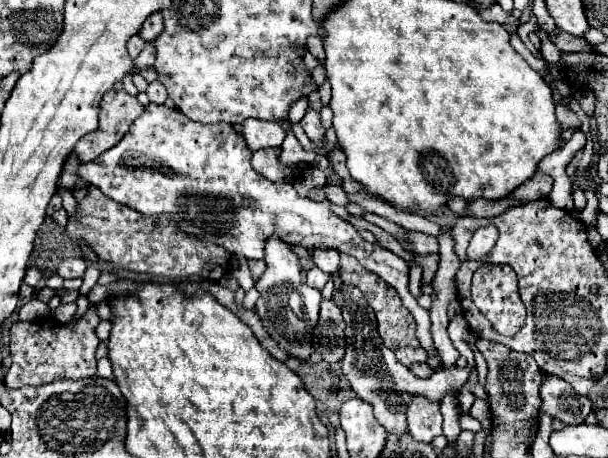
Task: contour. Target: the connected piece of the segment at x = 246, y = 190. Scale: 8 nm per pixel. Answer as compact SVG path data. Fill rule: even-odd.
M149 104L117 146L93 162L81 164L77 174L85 182L101 188L111 200L147 216L171 214L183 232L199 236L203 242L223 246L237 256L263 258L261 242L269 234L277 234L287 244L307 250L331 248L349 254L399 292L405 308L409 308L417 322L421 346L429 356L437 354L430 332L429 312L423 310L409 292L409 264L379 244L365 242L351 224L329 210L329 200L313 202L301 198L293 184L275 184L255 172L251 166L251 150L231 124L201 124L189 120L175 108ZM209 212L217 216L223 212L229 214L225 222L229 226L219 226L219 222L211 226L211 220L203 216Z

